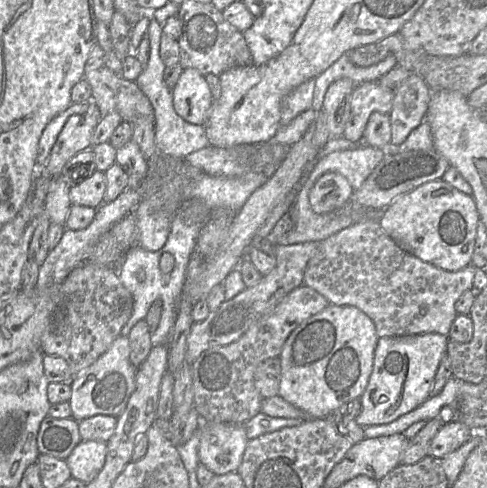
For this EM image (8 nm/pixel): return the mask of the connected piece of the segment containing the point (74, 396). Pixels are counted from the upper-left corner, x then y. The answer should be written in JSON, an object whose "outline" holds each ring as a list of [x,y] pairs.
{"outline":[[[119,335],[93,364],[78,372],[70,381],[69,404],[71,417],[81,421],[98,414],[118,417],[126,408],[135,390],[137,368],[130,361],[130,344],[127,336]]]}

